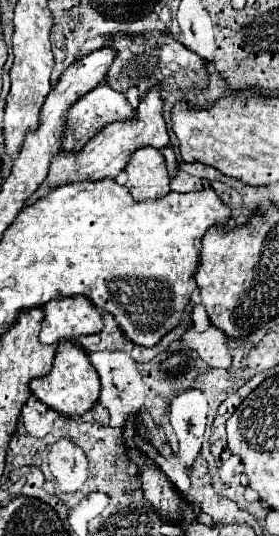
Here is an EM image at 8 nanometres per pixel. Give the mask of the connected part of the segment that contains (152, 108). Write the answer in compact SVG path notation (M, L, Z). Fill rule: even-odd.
M152 87L148 91L148 95L144 95L144 99L140 101L140 105L136 109L136 119L106 125L94 139L90 139L84 145L84 149L80 153L60 151L60 155L56 155L52 165L50 165L48 177L38 187L38 191L32 195L32 199L40 199L48 191L52 191L52 189L56 189L60 185L66 185L68 177L72 177L74 173L84 173L84 175L88 175L90 181L116 177L126 167L128 155L132 155L132 151L138 151L140 147L156 147L164 155L170 175L176 173L178 163L174 159L174 147L170 143L170 137L168 137L168 131L166 131L166 123L164 123L164 117L162 117L162 99L160 99L160 89L158 87Z

